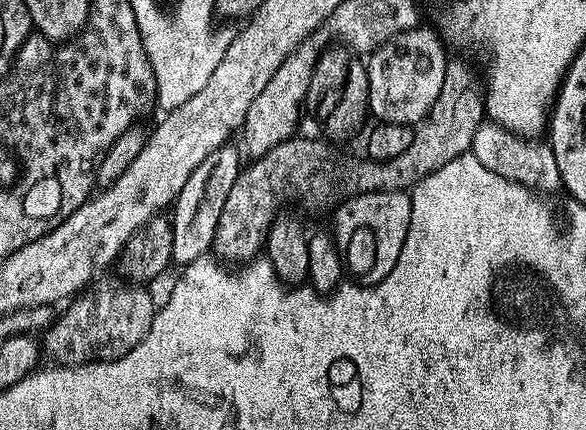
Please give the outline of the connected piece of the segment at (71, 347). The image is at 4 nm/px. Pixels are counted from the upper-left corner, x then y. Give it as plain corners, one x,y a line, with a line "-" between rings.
100,277
90,288
72,297
66,303
67,311
64,314
62,311
55,323
42,331
42,353
46,357
48,354
54,365
79,366
83,362
111,362
137,348
139,341
149,332
157,309
157,302
151,299
147,291
150,289
146,285
132,284
122,277
114,277

